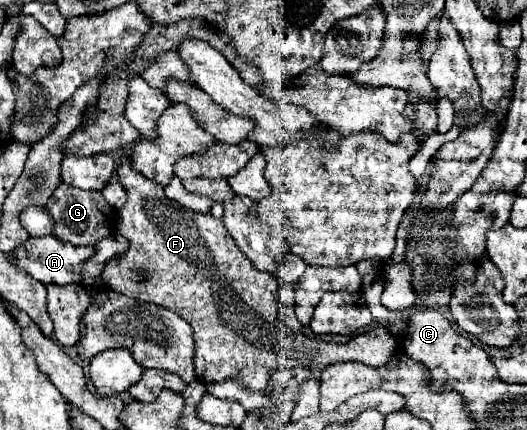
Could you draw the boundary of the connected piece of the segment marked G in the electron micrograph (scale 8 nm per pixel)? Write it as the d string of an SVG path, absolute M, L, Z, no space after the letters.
M62 182L50 196L46 210L54 218L54 234L64 238L64 242L72 242L74 246L94 246L98 236L110 236L114 232L116 210L102 198L102 192L84 192Z

